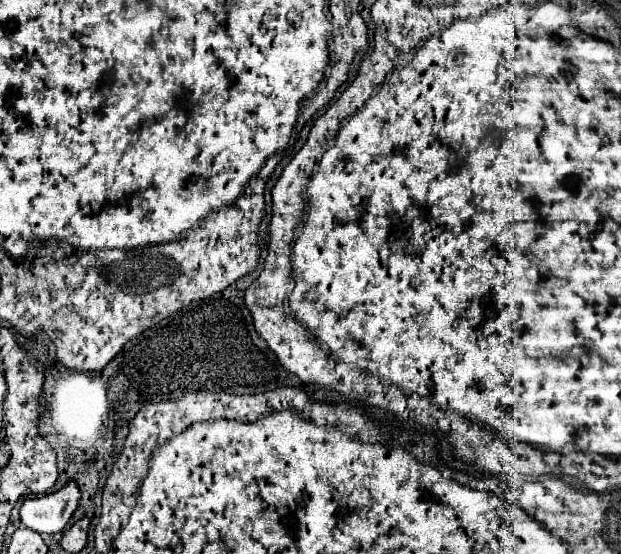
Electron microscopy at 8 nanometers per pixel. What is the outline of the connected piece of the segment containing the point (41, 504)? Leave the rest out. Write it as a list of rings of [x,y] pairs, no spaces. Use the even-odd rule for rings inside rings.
[[[68,481],[54,493],[28,498],[20,509],[20,521],[36,533],[60,533],[80,501],[76,481]]]

